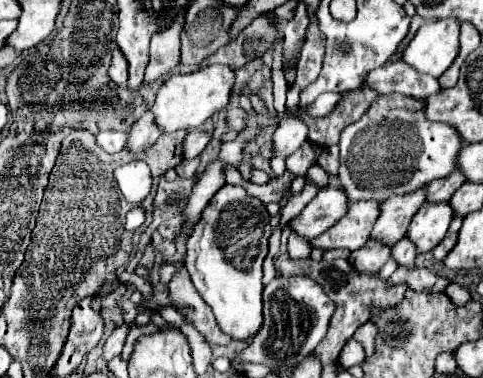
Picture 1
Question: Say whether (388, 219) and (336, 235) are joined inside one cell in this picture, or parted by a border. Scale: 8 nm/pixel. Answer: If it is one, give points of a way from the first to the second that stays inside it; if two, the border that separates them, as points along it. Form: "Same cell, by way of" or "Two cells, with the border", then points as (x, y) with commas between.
Two cells, with the border (369, 240), (368, 235), (371, 233), (372, 227), (375, 225), (376, 222), (376, 217), (379, 215), (380, 203)

